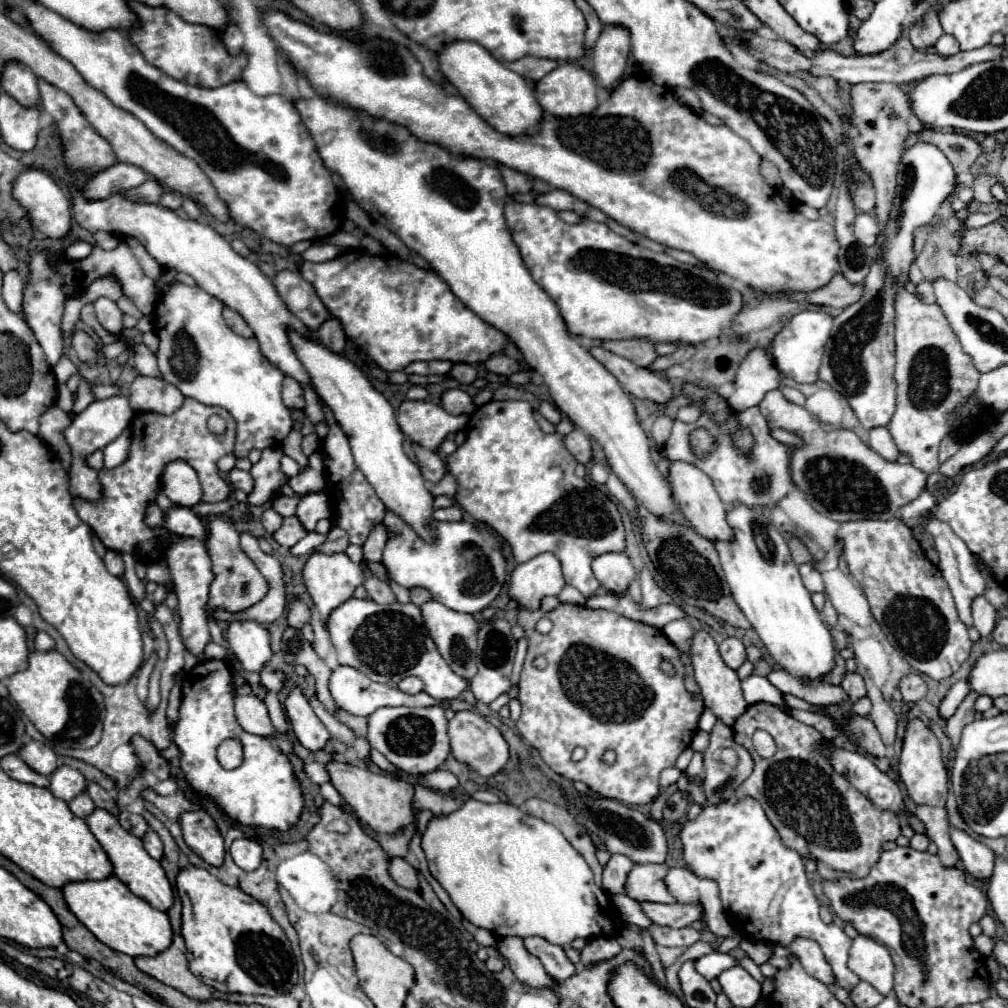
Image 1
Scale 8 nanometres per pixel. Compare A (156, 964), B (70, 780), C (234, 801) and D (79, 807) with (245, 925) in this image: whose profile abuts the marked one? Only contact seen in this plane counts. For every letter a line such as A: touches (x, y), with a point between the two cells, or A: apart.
A: touches (186, 955)
B: apart
C: apart
D: apart

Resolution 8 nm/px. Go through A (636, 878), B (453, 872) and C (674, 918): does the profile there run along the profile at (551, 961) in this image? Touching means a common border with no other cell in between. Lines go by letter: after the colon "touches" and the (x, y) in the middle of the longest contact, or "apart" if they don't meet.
A: apart
B: touches (545, 939)
C: apart

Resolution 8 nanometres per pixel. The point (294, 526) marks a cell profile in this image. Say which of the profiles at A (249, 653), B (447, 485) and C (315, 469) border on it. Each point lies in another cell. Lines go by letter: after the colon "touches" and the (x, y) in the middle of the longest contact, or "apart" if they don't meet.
A: apart
B: apart
C: apart

